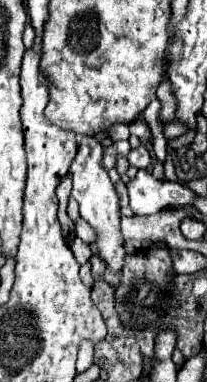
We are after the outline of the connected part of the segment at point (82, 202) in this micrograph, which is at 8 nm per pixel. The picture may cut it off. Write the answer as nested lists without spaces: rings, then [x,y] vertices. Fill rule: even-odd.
[[[83,135],[81,143],[79,143],[79,151],[77,157],[71,163],[69,169],[69,177],[73,181],[73,193],[71,197],[79,203],[79,213],[85,221],[89,221],[89,225],[97,231],[97,243],[95,243],[95,253],[99,253],[105,261],[107,261],[107,271],[103,275],[103,279],[109,285],[117,285],[119,283],[119,269],[123,267],[123,257],[125,257],[125,249],[123,249],[123,237],[119,231],[119,197],[115,193],[115,187],[109,179],[107,169],[101,163],[103,159],[103,145],[91,137],[91,135]]]

